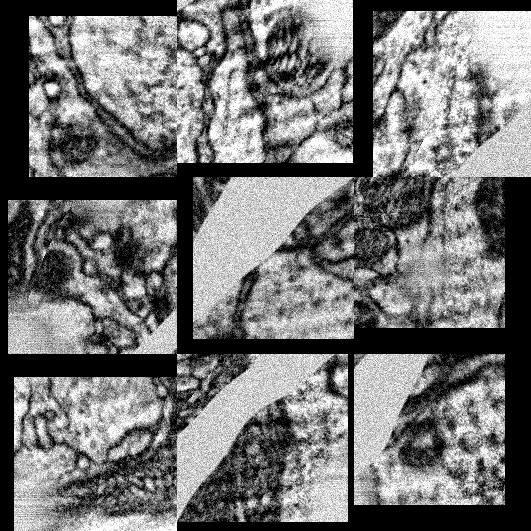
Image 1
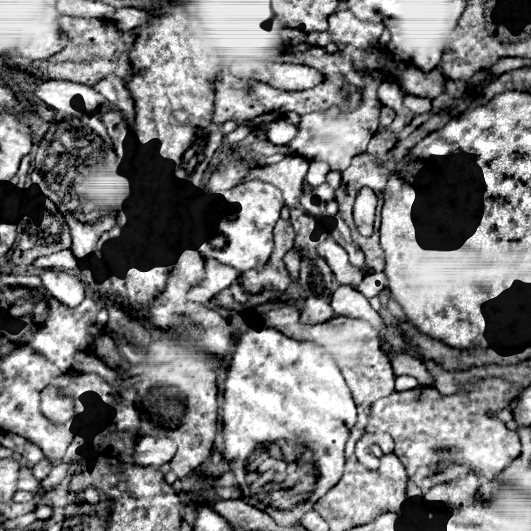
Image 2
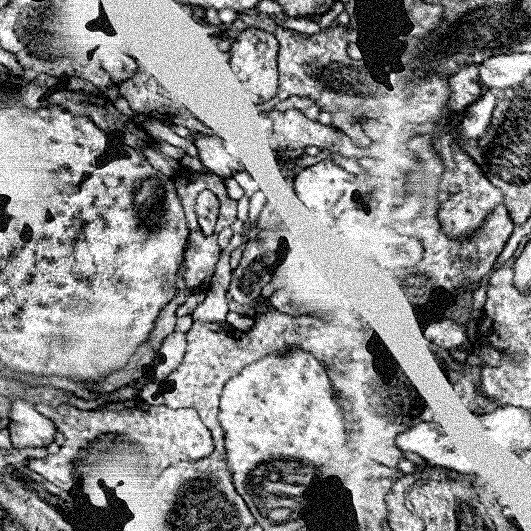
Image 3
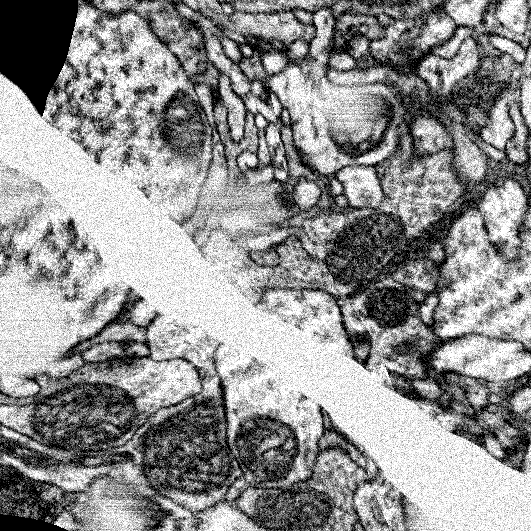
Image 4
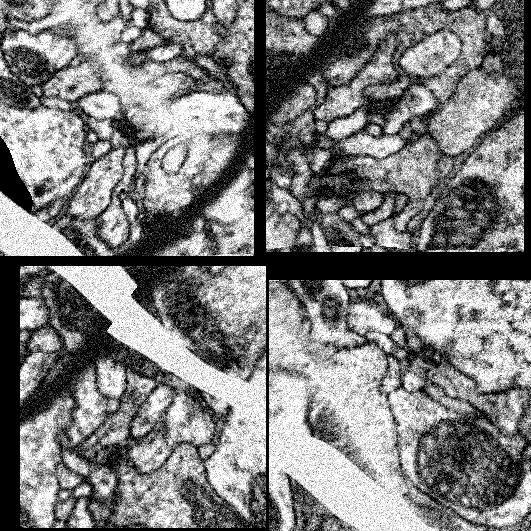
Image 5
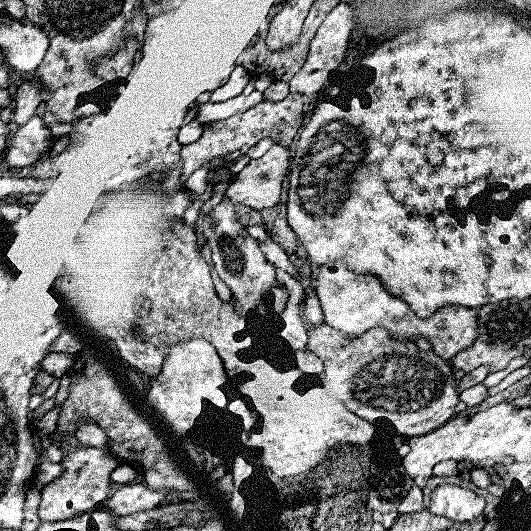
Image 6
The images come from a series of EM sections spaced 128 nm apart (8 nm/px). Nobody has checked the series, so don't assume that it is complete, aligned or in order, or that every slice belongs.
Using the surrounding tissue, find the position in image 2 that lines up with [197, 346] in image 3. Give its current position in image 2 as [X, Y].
[364, 334]

